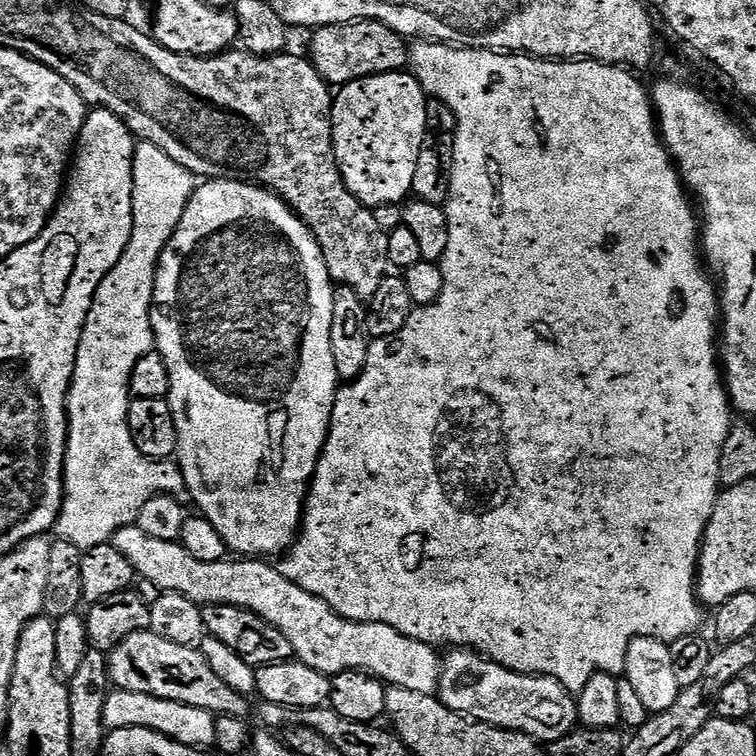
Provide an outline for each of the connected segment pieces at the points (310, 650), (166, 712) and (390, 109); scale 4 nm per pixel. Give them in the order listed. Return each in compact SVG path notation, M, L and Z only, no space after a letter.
M135 526L120 528L110 543L134 566L141 581L153 583L161 592L177 592L201 606L228 604L252 611L286 636L295 659L330 678L340 672L369 672L385 685L418 690L418 694L431 696L439 689L442 660L433 645L418 642L385 624L363 624L339 616L325 600L302 590L302 586L285 578L279 567L271 568L271 563L263 559L198 562L198 558L186 554L179 542L150 538L150 534L142 534Z
M109 691L104 706L104 727L149 728L171 740L185 744L187 748L211 749L216 743L214 726L216 717L198 706L186 706L182 702L170 702L166 698L154 698L154 694L137 692Z
M408 70L367 76L343 85L335 93L331 115L332 152L336 156L336 167L340 169L341 180L350 194L359 198L361 204L375 209L374 207L380 208L383 204L399 205L409 199L414 182L414 163L410 161L414 156L414 141L425 123L424 114L428 109L428 101L424 87Z

